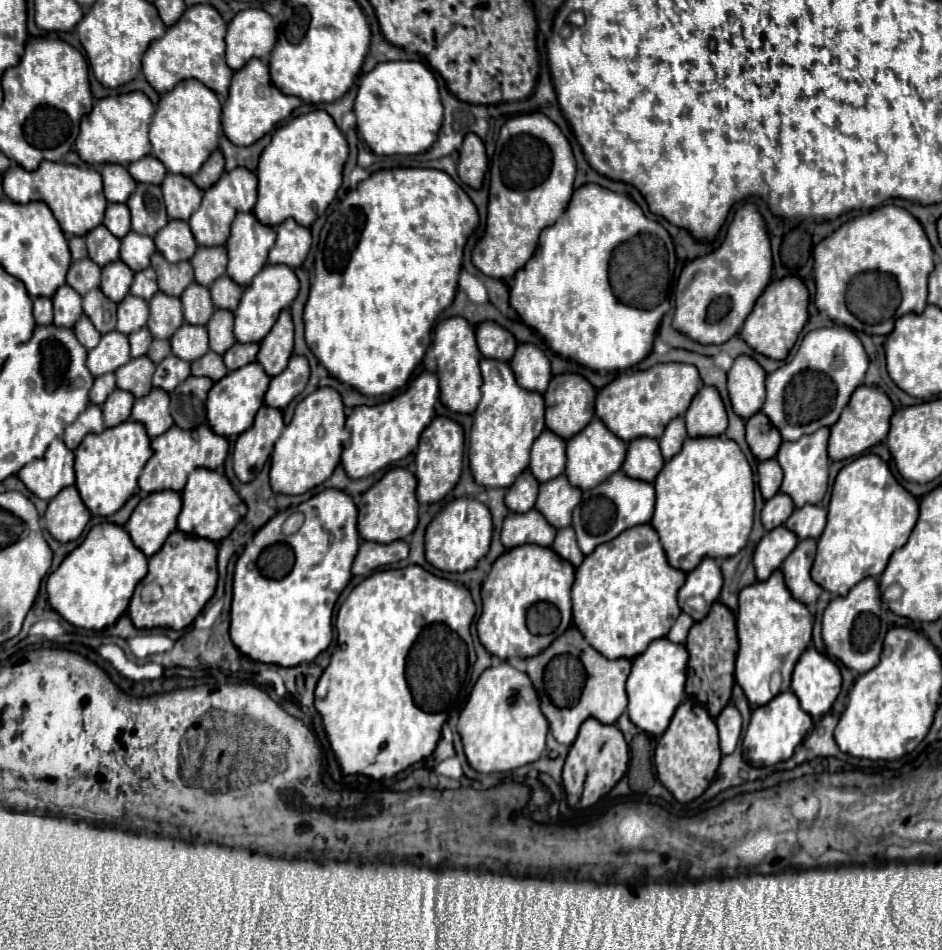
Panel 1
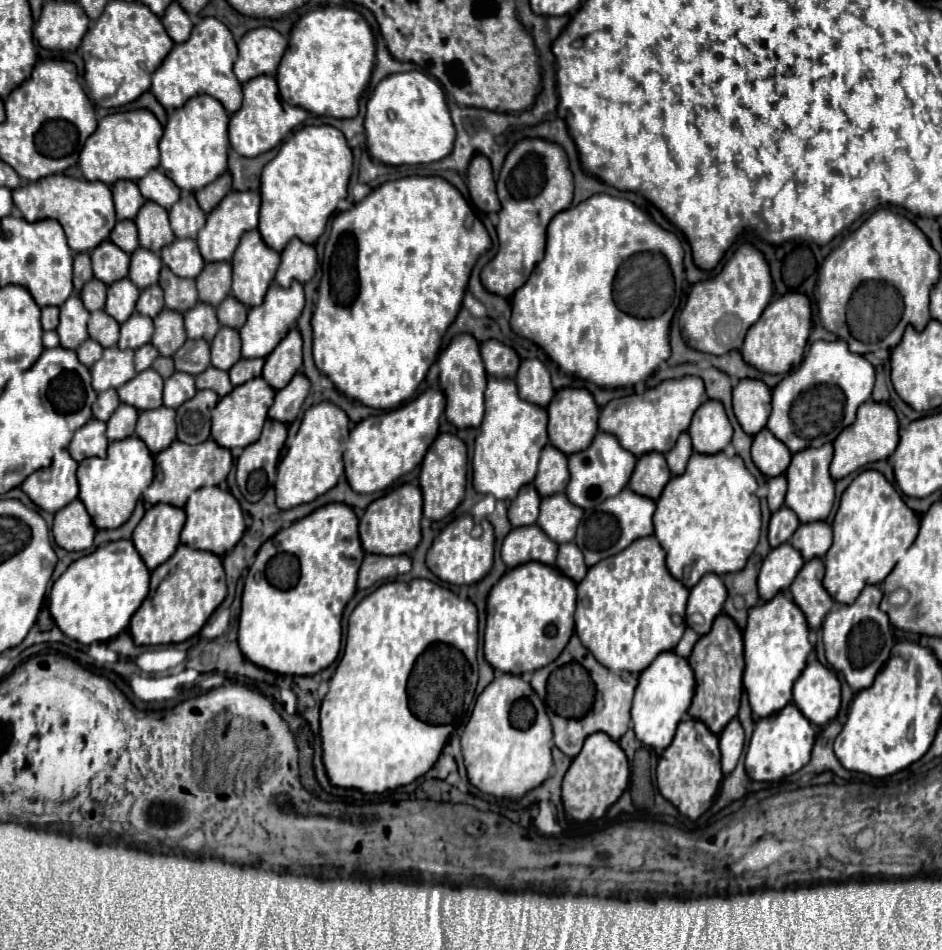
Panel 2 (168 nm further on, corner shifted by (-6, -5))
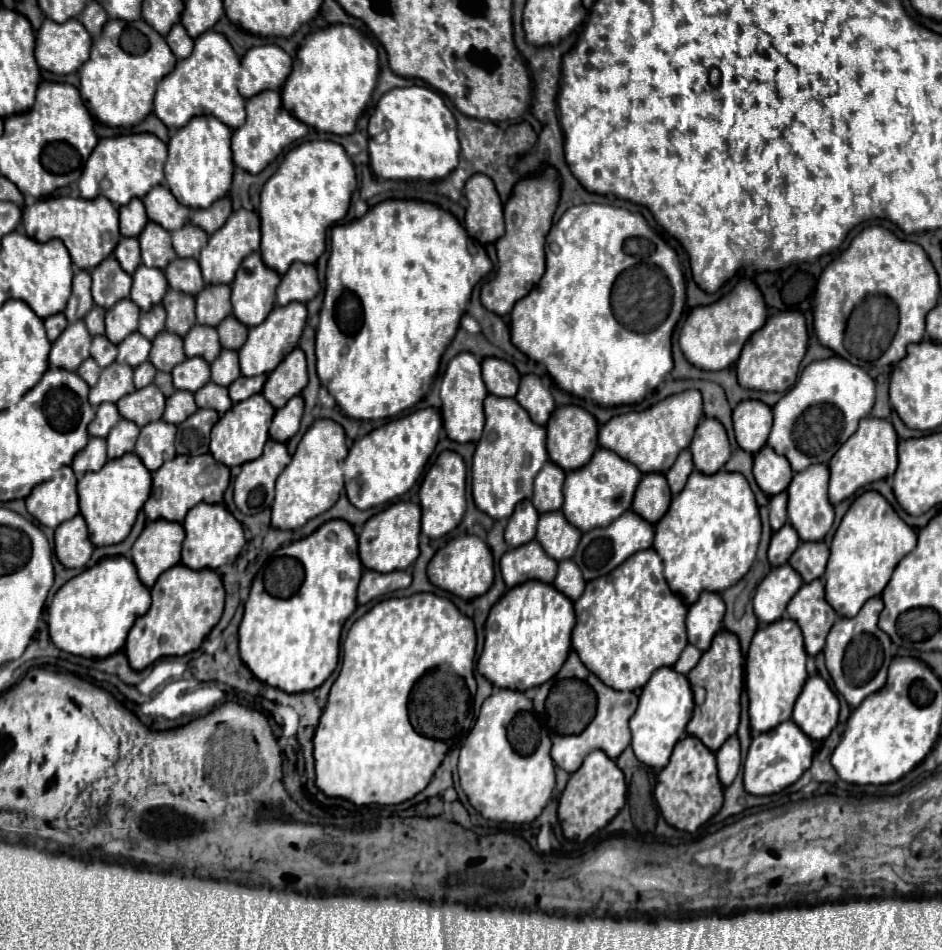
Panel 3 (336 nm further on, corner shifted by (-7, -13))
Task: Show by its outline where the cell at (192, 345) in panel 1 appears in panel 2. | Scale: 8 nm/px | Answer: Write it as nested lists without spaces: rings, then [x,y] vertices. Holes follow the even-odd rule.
[[[186,340],[184,346],[174,354],[178,372],[200,374],[210,366],[210,344],[206,340]]]

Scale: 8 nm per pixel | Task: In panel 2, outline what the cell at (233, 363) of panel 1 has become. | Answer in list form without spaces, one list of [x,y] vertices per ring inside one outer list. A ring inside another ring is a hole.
[[[242,358],[240,362],[236,362],[236,364],[232,366],[232,370],[228,370],[230,382],[232,382],[234,386],[240,386],[240,384],[244,384],[244,382],[260,376],[262,366],[264,366],[264,360],[262,360],[262,358],[254,358],[254,360]]]

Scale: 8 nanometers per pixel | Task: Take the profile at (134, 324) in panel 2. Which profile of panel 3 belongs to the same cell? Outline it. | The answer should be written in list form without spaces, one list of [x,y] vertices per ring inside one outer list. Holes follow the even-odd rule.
[[[133,332],[119,344],[117,362],[125,362],[135,368],[149,358],[149,352],[151,352],[151,340],[147,340],[139,332]]]

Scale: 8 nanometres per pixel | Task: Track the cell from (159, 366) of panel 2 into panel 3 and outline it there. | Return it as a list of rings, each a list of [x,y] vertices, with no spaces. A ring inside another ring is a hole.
[[[157,372],[155,384],[159,386],[159,390],[161,390],[165,396],[171,396],[171,394],[175,392],[175,386],[173,386],[173,380],[171,380],[171,374],[167,374],[167,372]]]

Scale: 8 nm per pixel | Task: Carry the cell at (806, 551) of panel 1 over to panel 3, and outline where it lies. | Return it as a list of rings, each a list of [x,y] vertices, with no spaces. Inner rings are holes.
[[[821,580],[807,582],[791,598],[787,616],[793,618],[803,632],[807,654],[815,656],[825,646],[825,636],[837,620],[835,610],[825,600],[825,586]]]

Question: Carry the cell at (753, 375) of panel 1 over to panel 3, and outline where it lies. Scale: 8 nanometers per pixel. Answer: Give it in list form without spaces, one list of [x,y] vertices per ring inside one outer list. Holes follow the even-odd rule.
[[[743,400],[733,410],[733,424],[737,444],[743,450],[755,454],[767,442],[769,430],[773,426],[773,414],[771,408],[761,400]]]

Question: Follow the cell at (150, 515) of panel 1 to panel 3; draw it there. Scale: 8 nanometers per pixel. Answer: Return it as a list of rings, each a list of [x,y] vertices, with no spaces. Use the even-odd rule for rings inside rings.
[[[157,520],[143,528],[131,548],[131,560],[147,588],[151,588],[165,570],[181,562],[183,538],[185,530],[179,522]]]

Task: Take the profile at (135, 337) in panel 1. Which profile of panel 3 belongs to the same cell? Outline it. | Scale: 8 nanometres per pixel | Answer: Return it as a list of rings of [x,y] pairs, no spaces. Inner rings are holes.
[[[143,362],[135,368],[135,388],[141,388],[141,386],[147,386],[153,382],[153,376],[155,376],[155,366],[151,362]]]

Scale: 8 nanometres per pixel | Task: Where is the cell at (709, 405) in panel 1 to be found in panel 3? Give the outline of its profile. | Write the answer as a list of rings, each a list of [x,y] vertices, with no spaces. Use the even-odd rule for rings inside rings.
[[[703,418],[689,446],[695,468],[703,474],[715,474],[725,466],[731,454],[731,444],[723,424],[717,418]]]

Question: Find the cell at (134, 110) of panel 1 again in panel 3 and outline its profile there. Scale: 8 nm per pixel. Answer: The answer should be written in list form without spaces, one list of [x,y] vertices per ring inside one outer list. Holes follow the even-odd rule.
[[[149,132],[101,138],[81,172],[79,178],[81,196],[89,200],[105,196],[117,206],[123,206],[125,202],[129,202],[129,198],[143,198],[153,186],[163,182],[165,154],[167,154],[165,142],[161,142],[155,134]]]

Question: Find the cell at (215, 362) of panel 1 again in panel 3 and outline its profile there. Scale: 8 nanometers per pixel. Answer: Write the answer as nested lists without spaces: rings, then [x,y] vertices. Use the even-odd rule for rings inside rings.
[[[207,382],[201,390],[195,392],[195,402],[199,408],[213,408],[219,414],[223,414],[225,410],[229,410],[229,406],[233,406],[229,392],[225,386],[217,386],[215,382]]]

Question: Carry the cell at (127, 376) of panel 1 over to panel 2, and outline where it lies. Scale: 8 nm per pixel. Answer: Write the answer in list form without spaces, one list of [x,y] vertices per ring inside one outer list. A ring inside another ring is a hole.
[[[152,368],[138,372],[132,380],[118,388],[118,396],[124,404],[136,410],[154,410],[162,406],[162,384],[164,380]]]

